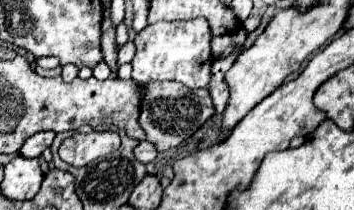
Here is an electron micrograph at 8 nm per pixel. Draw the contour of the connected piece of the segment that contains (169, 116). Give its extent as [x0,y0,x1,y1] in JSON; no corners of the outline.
[138,82,212,152]

